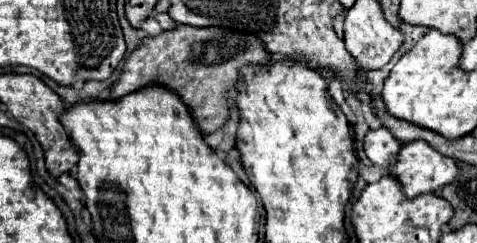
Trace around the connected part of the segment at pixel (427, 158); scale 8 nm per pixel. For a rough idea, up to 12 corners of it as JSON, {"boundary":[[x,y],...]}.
{"boundary":[[424,140],[400,148],[388,172],[414,198],[456,180],[452,158]]}

